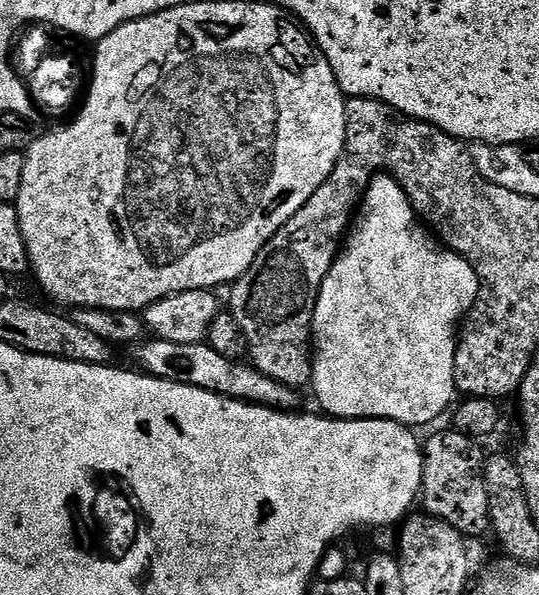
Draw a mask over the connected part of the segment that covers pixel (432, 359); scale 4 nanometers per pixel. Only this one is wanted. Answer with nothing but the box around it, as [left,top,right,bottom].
[312,174,480,426]

